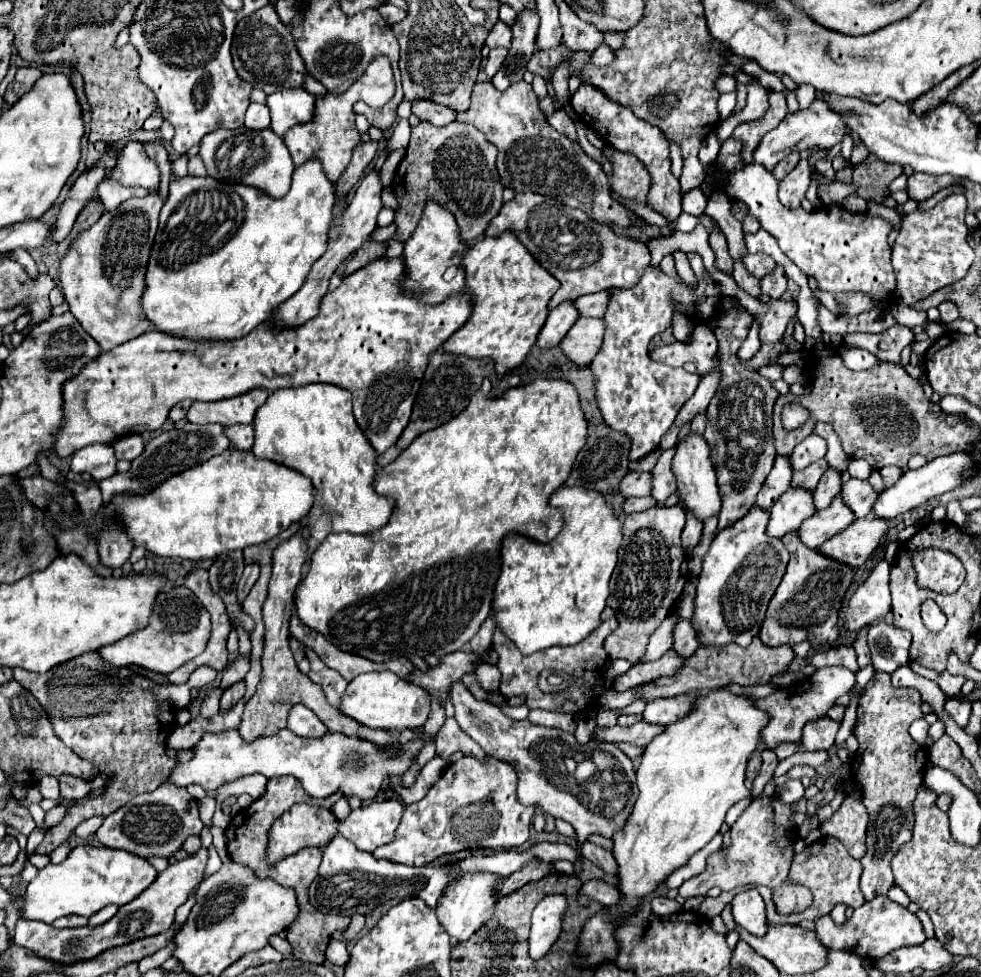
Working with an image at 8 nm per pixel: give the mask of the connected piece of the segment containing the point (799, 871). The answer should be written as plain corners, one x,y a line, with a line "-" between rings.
822,836
818,842
812,842
810,846
806,846
806,850
802,854
796,854
794,860
792,860
792,866
790,866
790,876
788,880
790,882
796,882
796,884
802,884
806,886
810,892
812,892
812,906
802,910
802,912
792,912
792,914
780,914
774,906
772,900
772,890
766,886
756,886
766,902
766,915
770,924
798,924
802,920
818,920
820,916
824,914
830,914
832,908
836,904
846,904
846,906
852,906
852,908
858,908
862,906
866,900
858,888
858,880
860,880
860,872
862,872
862,866
858,860
854,860
848,850
844,850
844,844
838,840
838,838
832,838
832,836

